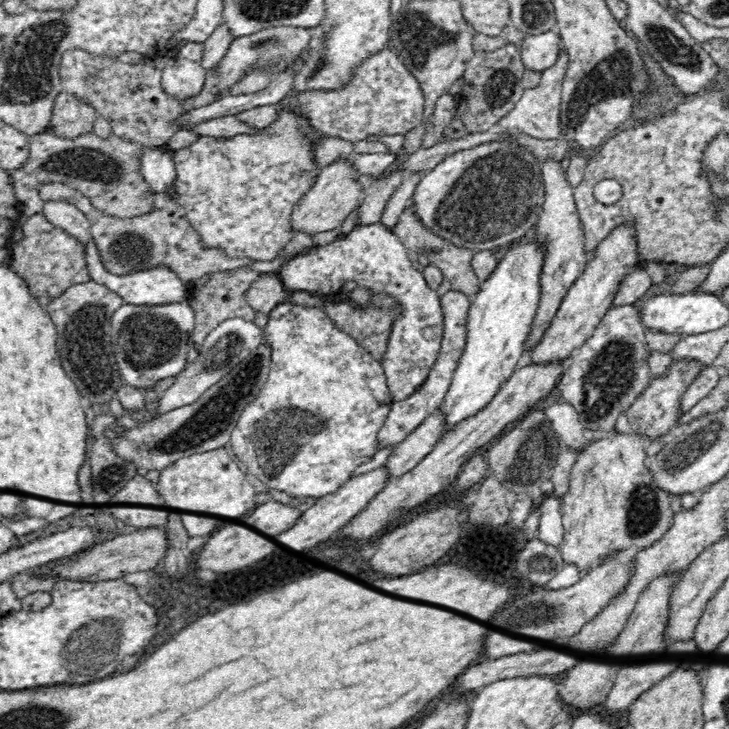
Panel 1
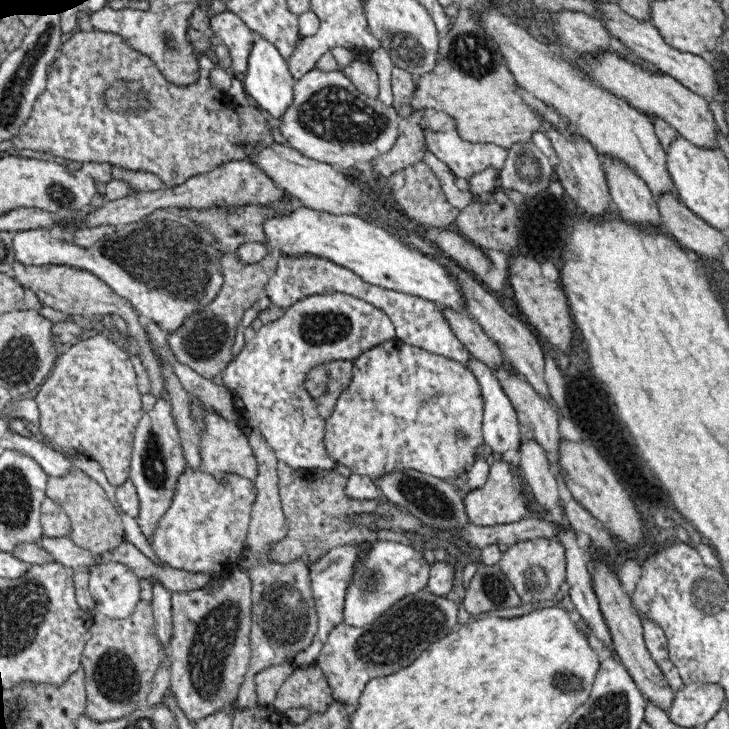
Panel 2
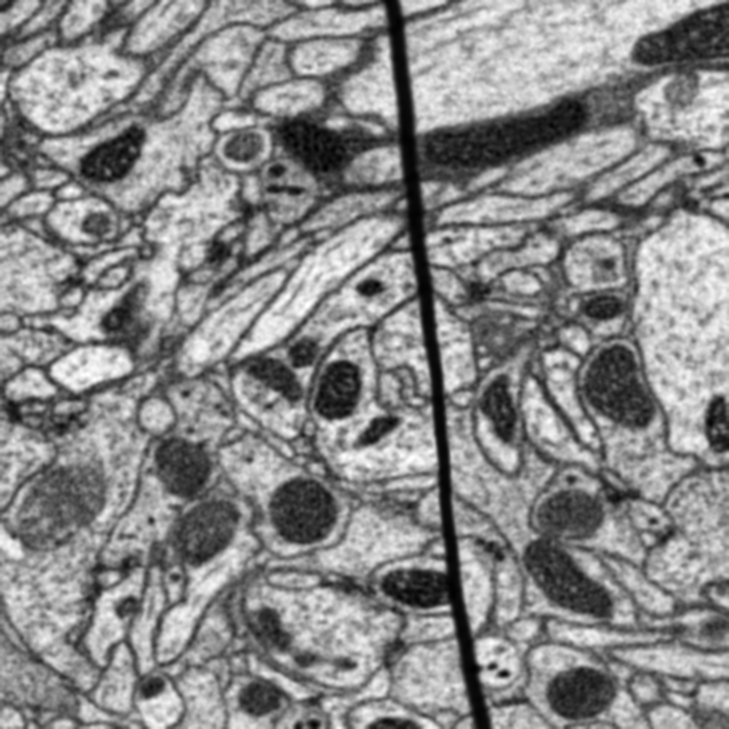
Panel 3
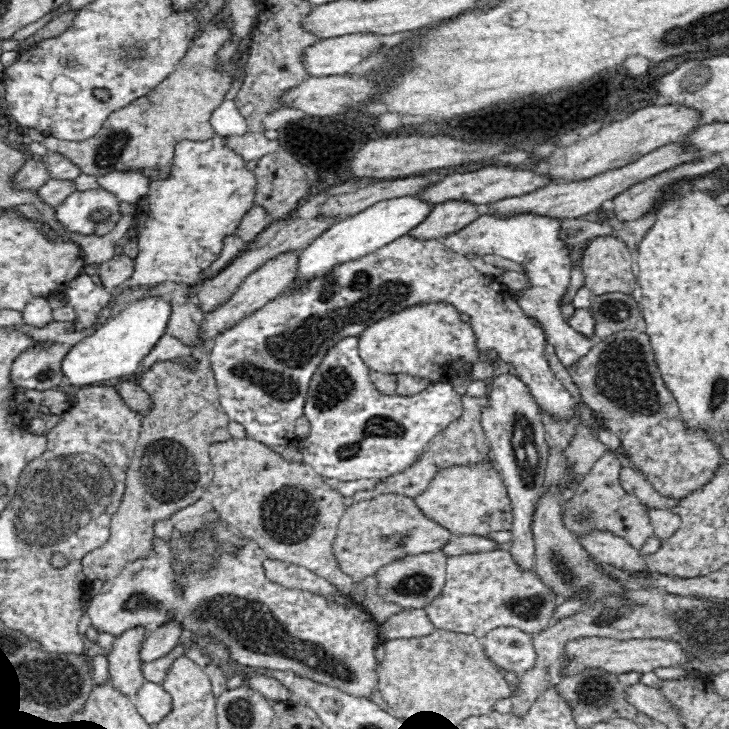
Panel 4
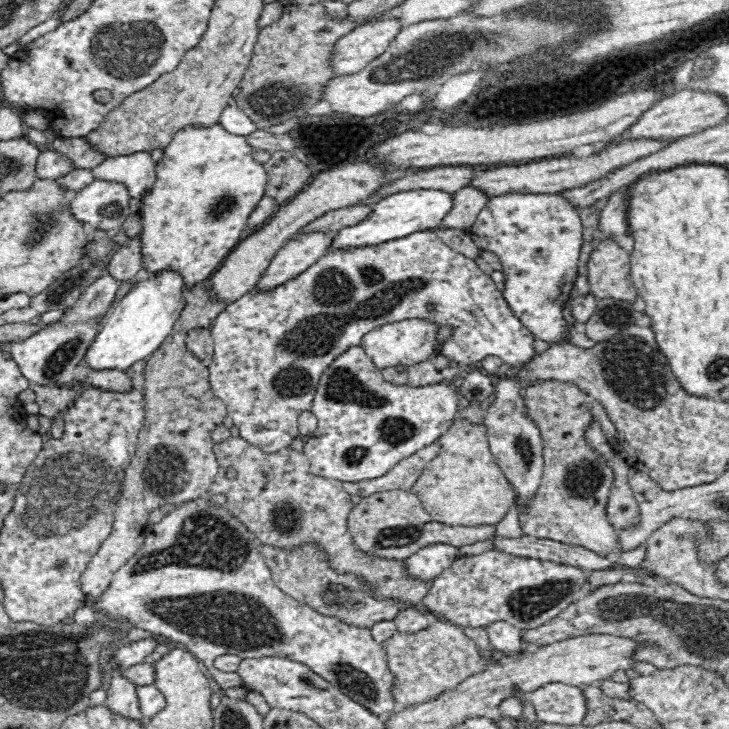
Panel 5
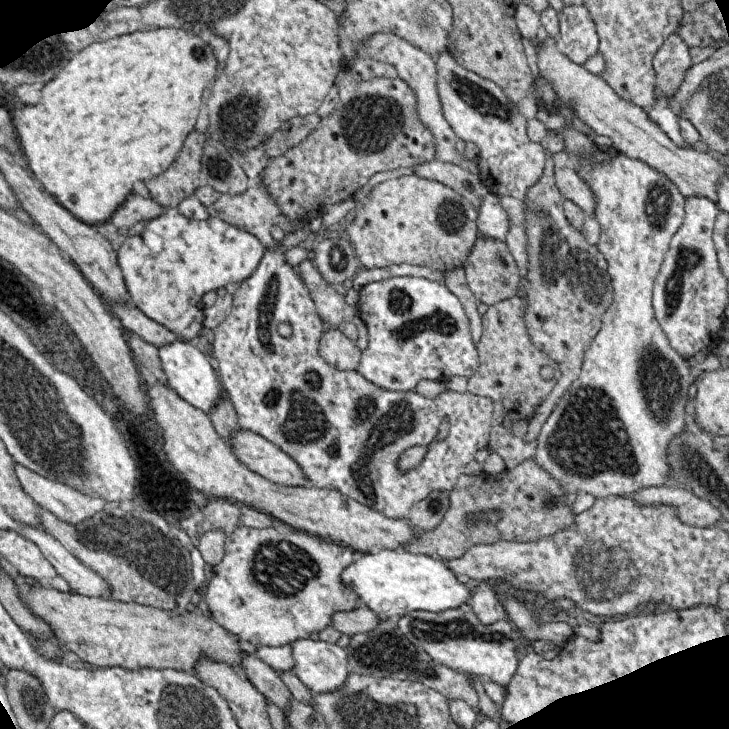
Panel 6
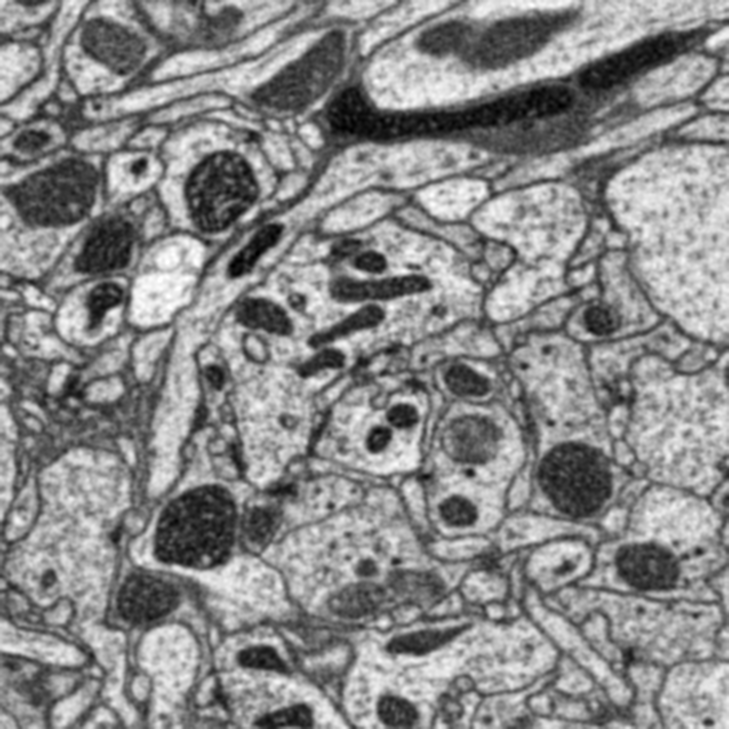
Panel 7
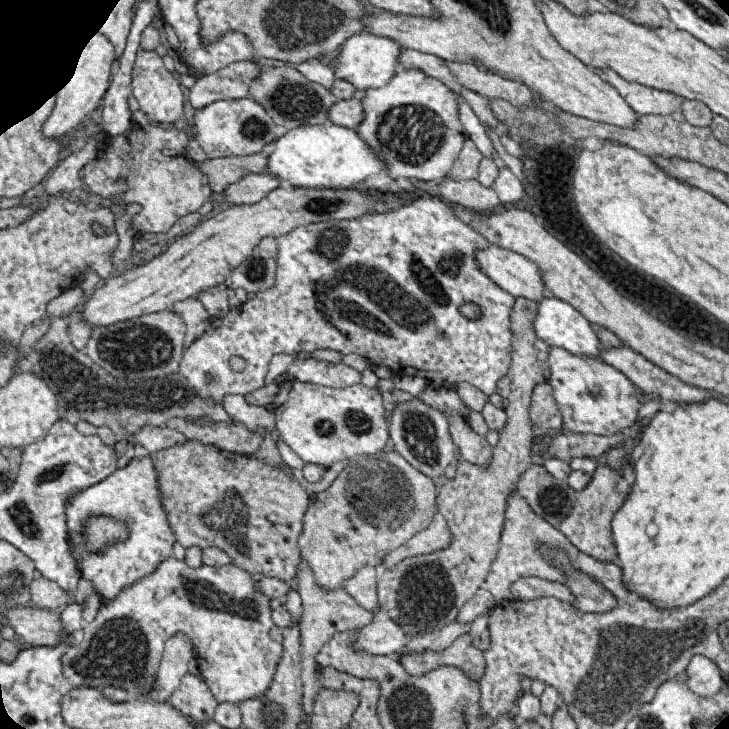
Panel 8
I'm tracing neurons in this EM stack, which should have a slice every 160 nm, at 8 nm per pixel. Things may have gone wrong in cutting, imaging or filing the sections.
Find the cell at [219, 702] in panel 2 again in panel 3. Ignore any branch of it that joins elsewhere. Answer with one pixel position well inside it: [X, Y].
[564, 582]

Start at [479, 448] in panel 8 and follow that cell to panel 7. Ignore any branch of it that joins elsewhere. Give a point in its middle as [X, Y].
[469, 338]

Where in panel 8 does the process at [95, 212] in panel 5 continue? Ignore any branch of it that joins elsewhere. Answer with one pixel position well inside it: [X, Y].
[367, 61]

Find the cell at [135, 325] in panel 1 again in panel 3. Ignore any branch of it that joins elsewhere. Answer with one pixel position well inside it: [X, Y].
[560, 366]

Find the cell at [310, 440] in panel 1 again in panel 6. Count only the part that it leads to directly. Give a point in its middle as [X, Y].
[343, 351]

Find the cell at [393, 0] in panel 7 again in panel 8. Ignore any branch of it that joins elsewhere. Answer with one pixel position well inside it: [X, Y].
[484, 13]

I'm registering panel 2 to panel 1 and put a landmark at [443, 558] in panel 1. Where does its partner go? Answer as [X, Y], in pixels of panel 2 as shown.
[533, 254]

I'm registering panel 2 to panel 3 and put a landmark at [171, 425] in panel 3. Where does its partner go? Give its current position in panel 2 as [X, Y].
[250, 187]

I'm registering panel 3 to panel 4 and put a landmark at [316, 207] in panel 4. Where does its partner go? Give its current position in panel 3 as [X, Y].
[333, 204]

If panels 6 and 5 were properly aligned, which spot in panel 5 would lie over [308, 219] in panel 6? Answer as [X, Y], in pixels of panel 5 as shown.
[520, 379]

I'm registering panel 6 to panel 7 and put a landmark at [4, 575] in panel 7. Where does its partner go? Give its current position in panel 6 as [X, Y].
[713, 594]

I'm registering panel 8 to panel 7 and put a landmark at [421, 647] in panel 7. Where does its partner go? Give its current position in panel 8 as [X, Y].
[195, 597]

